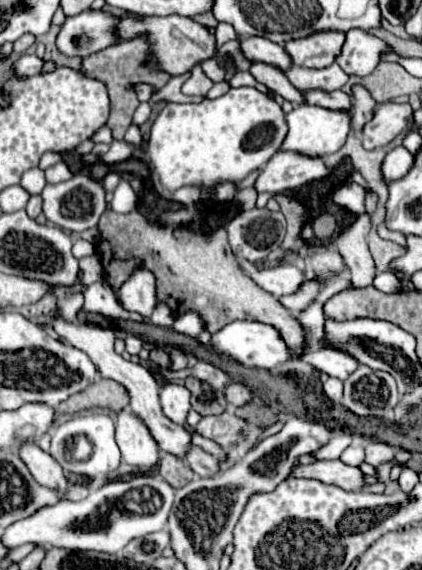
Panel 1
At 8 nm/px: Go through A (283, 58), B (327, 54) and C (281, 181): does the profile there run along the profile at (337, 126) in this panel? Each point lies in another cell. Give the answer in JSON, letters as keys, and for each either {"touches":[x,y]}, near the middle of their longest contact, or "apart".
{"A":"apart","B":"apart","C":{"touches":[301,153]}}

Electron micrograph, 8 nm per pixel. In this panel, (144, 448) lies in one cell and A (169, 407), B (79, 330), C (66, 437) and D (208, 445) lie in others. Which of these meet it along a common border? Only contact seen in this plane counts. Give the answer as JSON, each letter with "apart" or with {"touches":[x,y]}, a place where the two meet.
{"A":"apart","B":{"touches":[145,427]},"C":{"touches":[115,440]},"D":"apart"}

